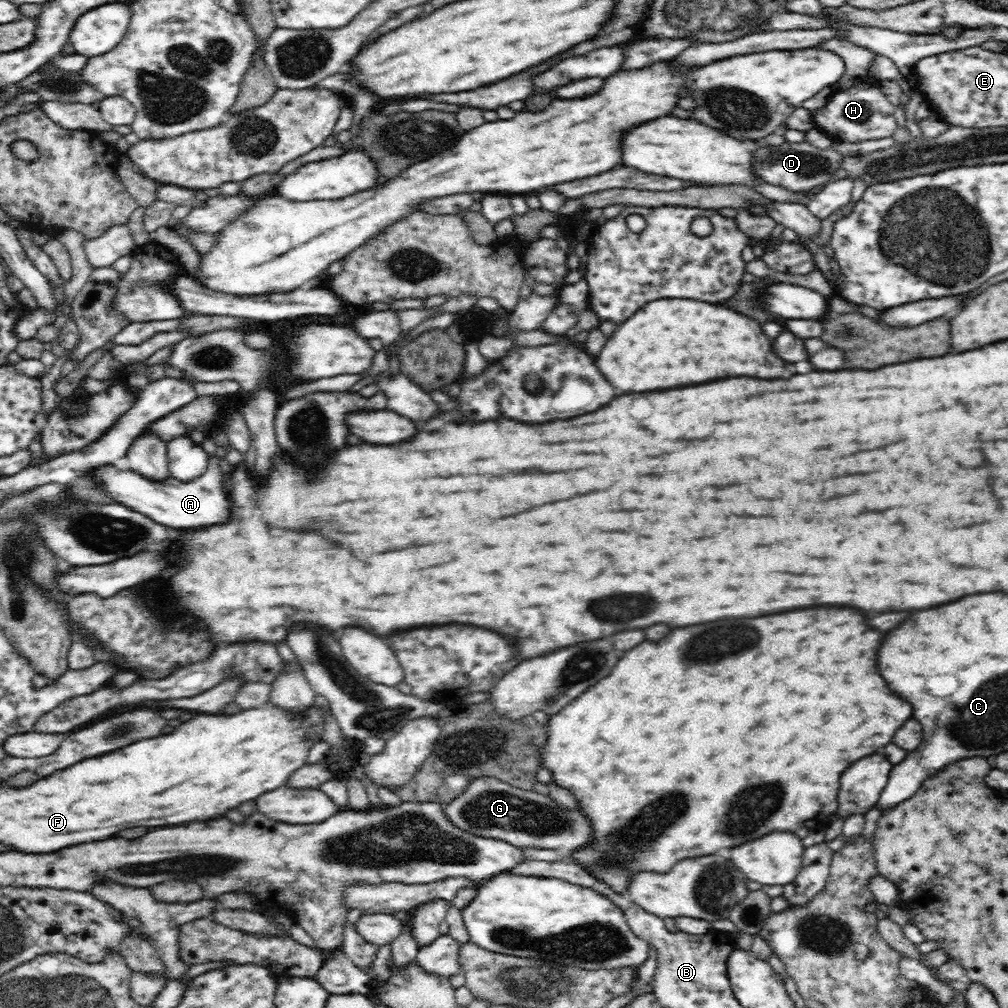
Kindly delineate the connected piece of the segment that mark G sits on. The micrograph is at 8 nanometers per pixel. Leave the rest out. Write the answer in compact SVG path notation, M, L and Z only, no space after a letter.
M494 777L471 780L461 796L448 803L444 811L458 828L466 832L501 840L520 848L533 846L567 853L592 840L590 824L578 808L558 808L549 796L510 786Z

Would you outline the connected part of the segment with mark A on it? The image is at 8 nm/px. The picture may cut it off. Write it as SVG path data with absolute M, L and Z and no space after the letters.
M218 460L210 464L206 474L202 474L198 480L182 484L174 478L166 482L150 482L136 472L124 472L114 470L113 465L98 467L88 472L93 474L97 484L102 484L106 492L116 498L118 502L130 506L136 512L142 512L150 516L152 520L176 528L176 530L190 530L190 528L206 528L212 524L226 524L230 520L230 500L228 492L224 488L224 478L218 466Z

